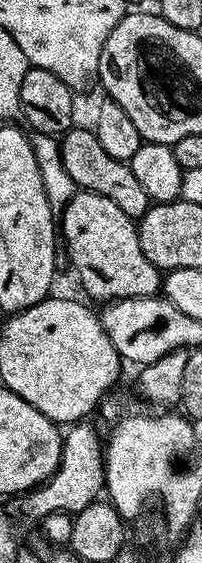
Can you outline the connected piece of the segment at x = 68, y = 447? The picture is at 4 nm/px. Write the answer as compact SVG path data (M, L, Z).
M73 423L64 430L61 443L61 465L44 485L29 490L20 498L25 517L44 519L49 513L76 515L102 496L105 488L105 450L103 437L89 423Z

